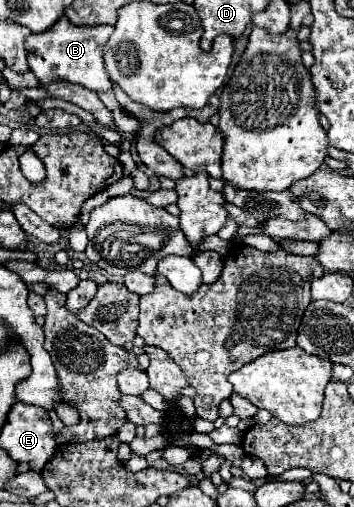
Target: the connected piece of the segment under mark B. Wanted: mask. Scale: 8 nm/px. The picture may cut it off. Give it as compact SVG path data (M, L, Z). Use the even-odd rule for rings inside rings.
M61 18L49 30L45 30L45 34L31 34L25 40L29 68L35 72L41 84L65 80L65 82L81 84L93 92L109 90L113 84L109 80L109 74L105 72L103 48L111 34L113 34L113 26L79 28L79 26L73 26L67 18Z

